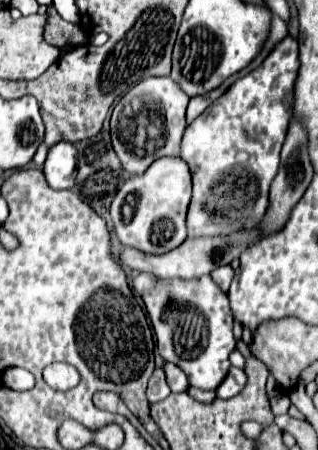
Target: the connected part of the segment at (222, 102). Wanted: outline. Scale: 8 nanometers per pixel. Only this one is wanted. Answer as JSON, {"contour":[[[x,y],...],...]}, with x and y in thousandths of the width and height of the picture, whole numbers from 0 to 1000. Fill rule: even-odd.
{"contour":[[[903,80],[814,151],[739,178],[695,218],[588,280],[569,351],[607,387],[607,440],[588,471],[601,529],[789,511],[827,484],[846,453],[846,409],[865,396],[877,338],[915,267],[934,147],[934,89]],[[758,280],[789,280],[789,302]]]}

